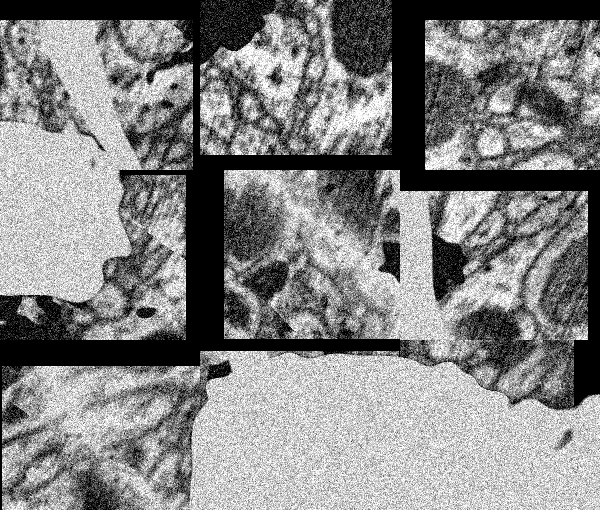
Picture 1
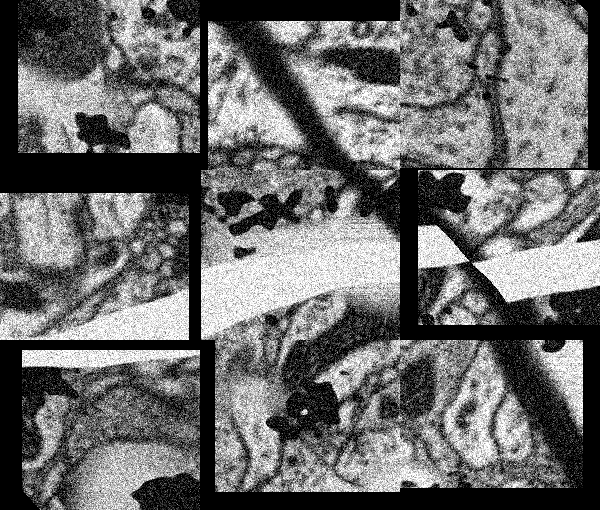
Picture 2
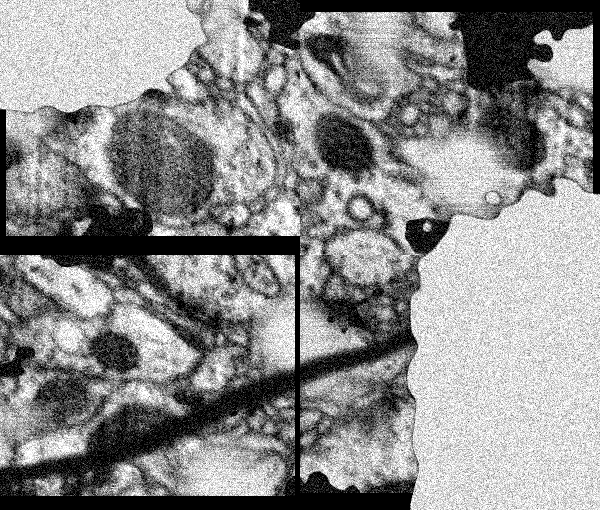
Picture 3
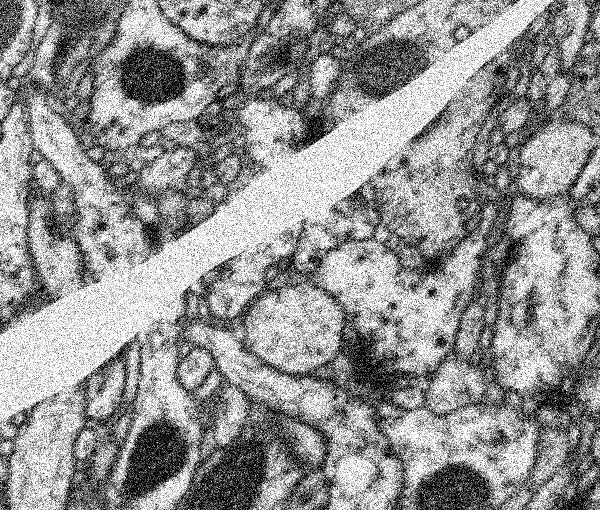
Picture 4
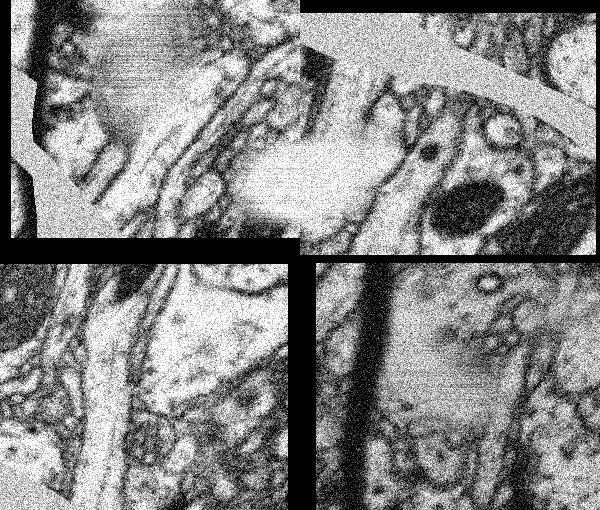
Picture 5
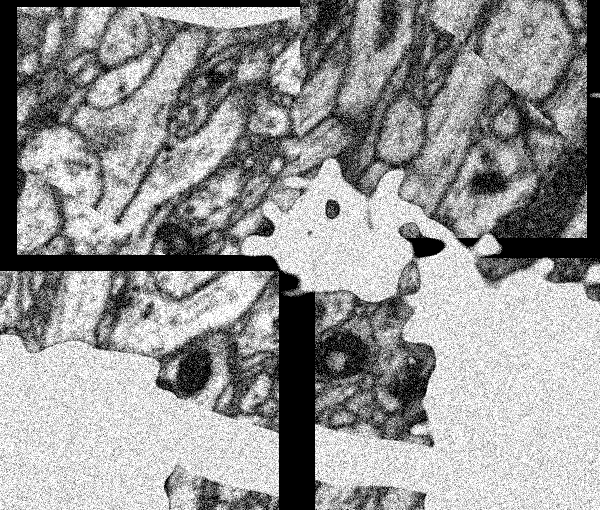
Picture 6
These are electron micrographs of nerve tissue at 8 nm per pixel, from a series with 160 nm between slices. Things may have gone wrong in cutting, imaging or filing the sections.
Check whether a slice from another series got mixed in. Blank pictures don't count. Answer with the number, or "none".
2

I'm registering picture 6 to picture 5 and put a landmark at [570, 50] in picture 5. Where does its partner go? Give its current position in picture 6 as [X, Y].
[517, 28]

